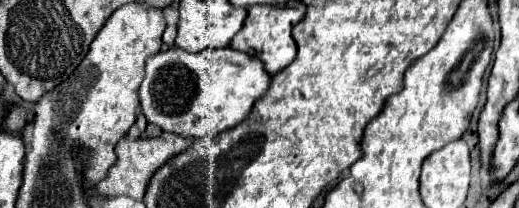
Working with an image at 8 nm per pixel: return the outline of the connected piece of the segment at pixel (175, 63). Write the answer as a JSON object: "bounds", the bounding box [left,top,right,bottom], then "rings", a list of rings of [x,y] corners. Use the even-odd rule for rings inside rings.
{"bounds":[140,48,270,140],"rings":[[[168,48],[146,60],[146,76],[140,86],[140,108],[150,124],[162,128],[162,132],[172,132],[182,138],[208,138],[214,140],[220,132],[238,126],[254,106],[254,102],[266,94],[270,76],[266,74],[262,62],[248,54],[236,52],[232,48],[206,48],[190,54],[180,48]]]}

